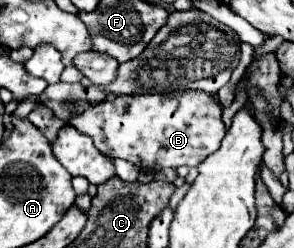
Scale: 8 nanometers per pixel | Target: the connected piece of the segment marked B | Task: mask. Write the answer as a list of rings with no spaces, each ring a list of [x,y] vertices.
[[[146,93],[142,97],[106,97],[100,105],[90,105],[84,113],[70,117],[80,133],[92,137],[94,145],[106,157],[122,157],[138,169],[158,171],[164,167],[196,167],[214,153],[226,127],[222,121],[222,105],[208,93]]]

